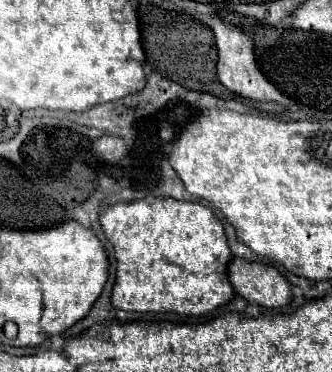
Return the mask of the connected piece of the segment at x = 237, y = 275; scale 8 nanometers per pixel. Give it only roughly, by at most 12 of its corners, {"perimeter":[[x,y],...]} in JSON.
{"perimeter":[[233,259],[237,295],[269,309],[293,299],[273,263]]}

